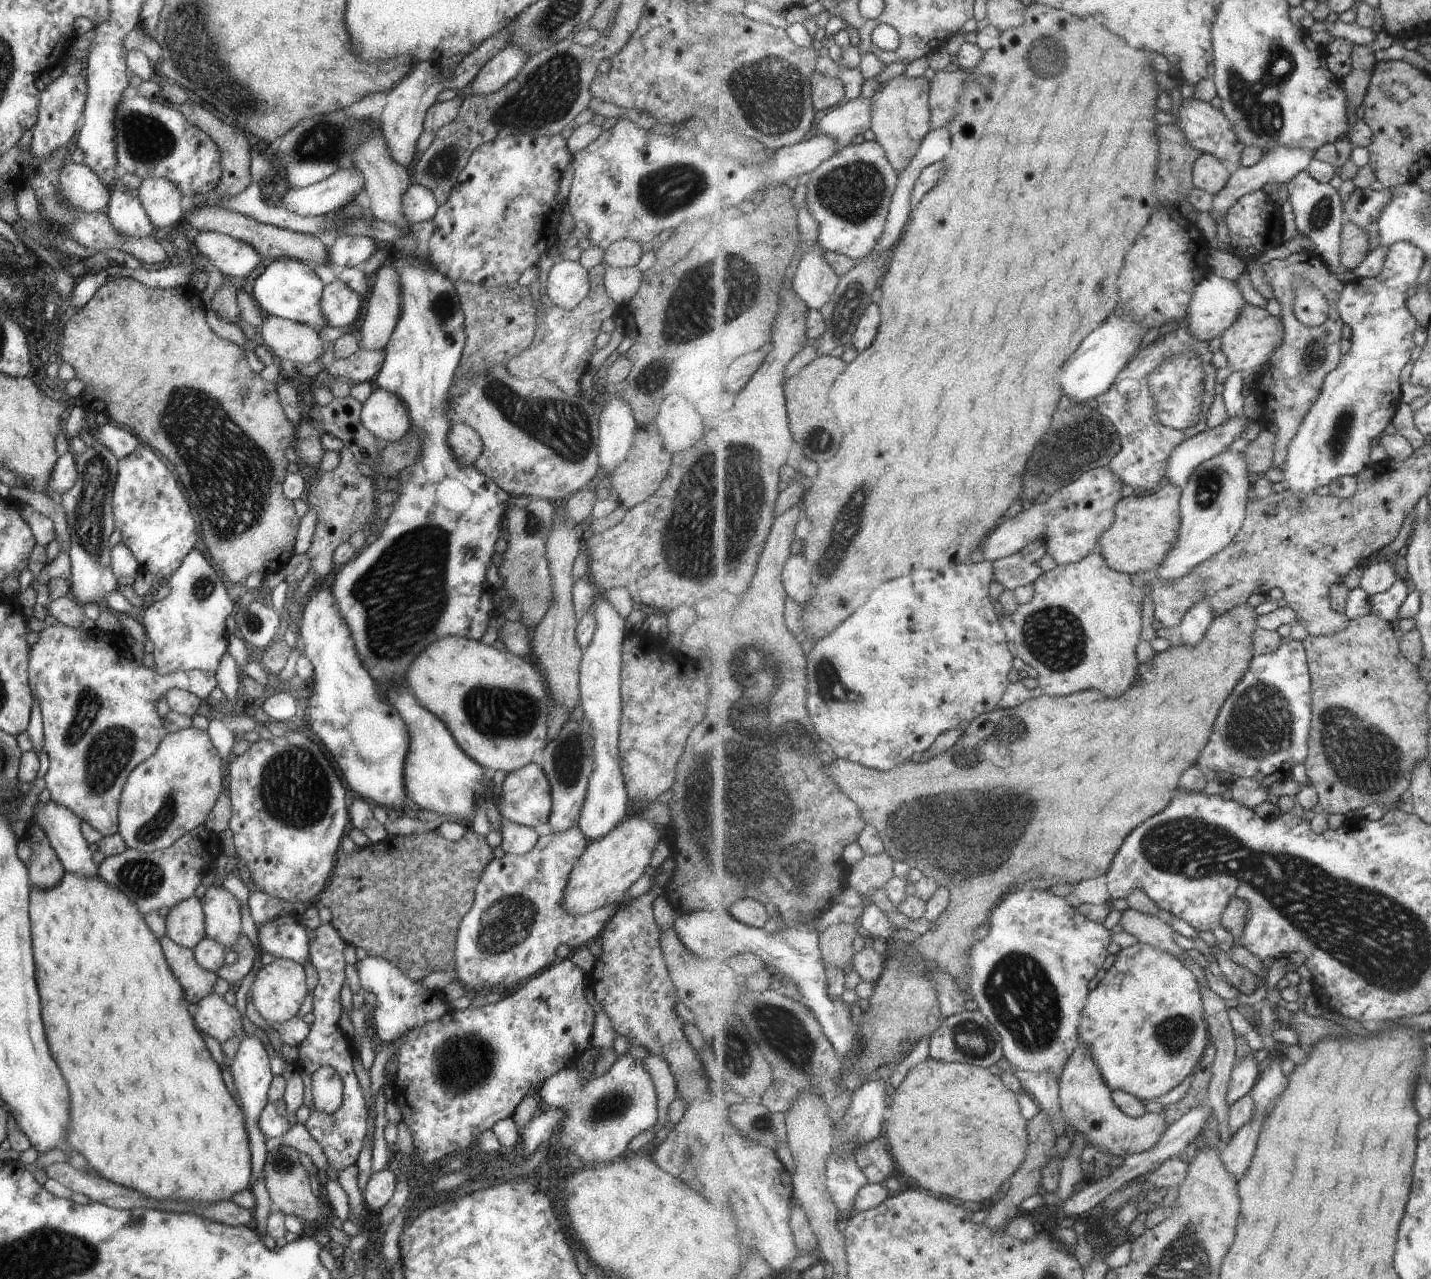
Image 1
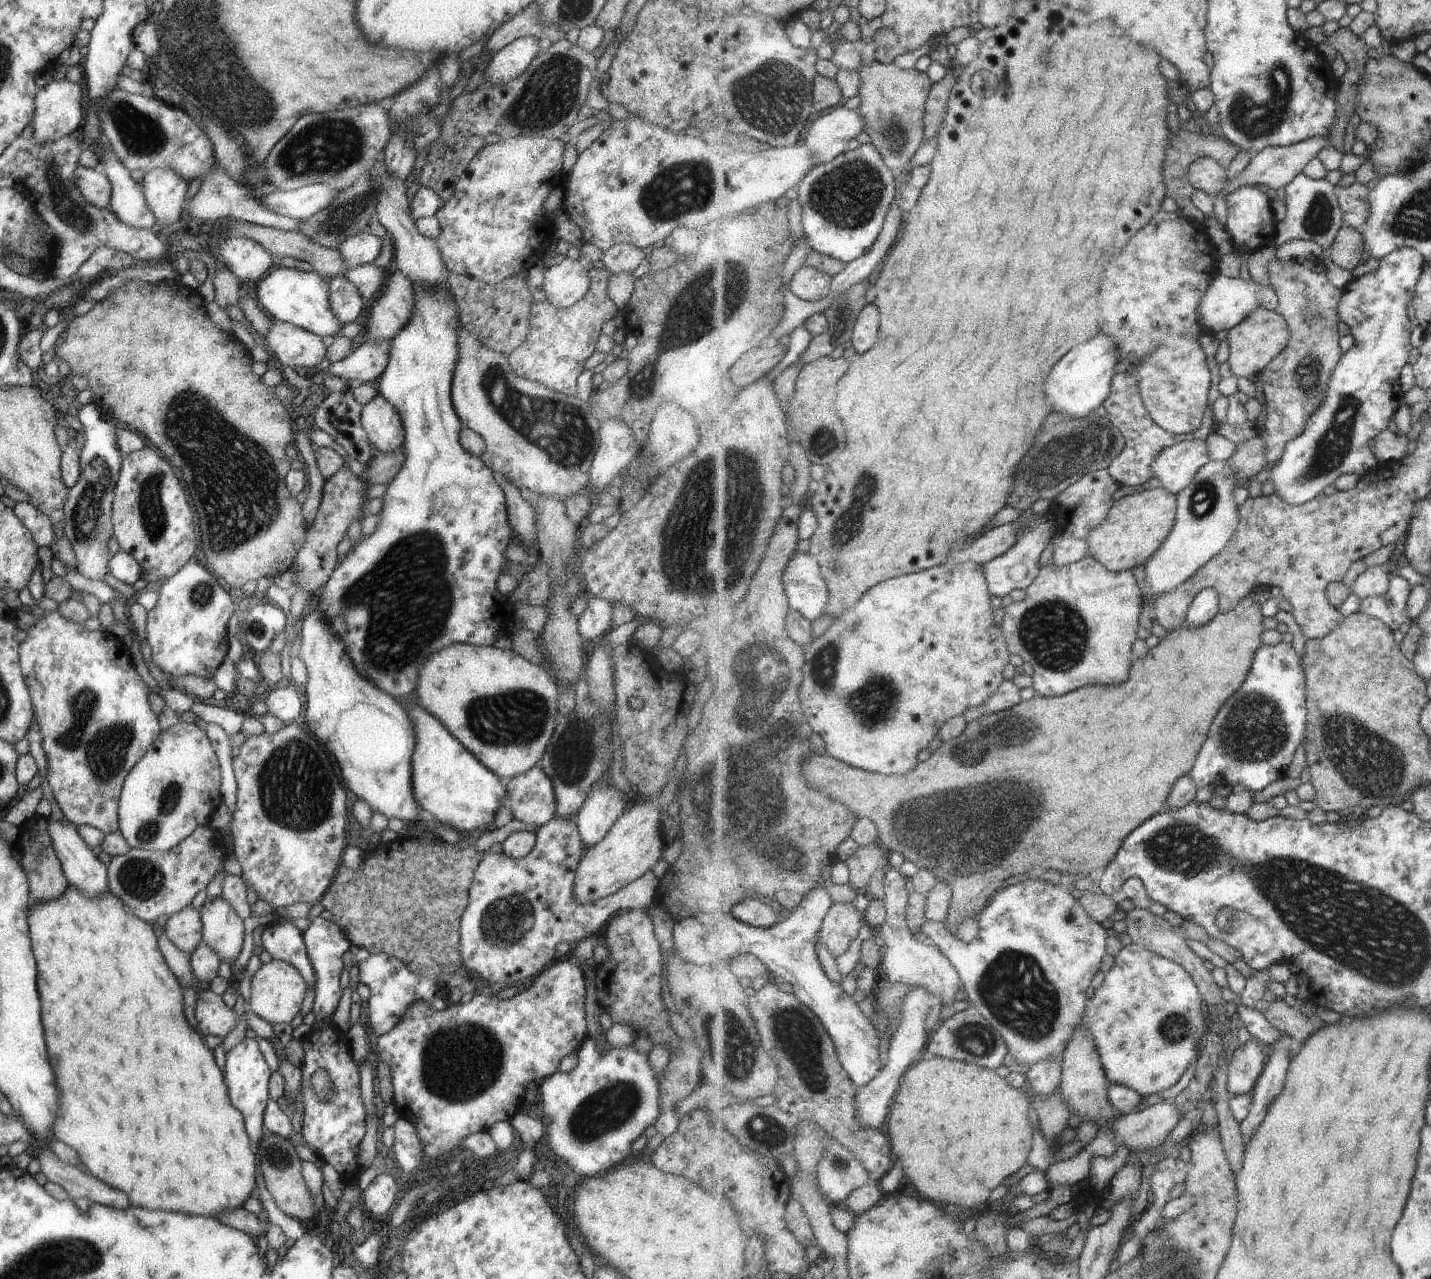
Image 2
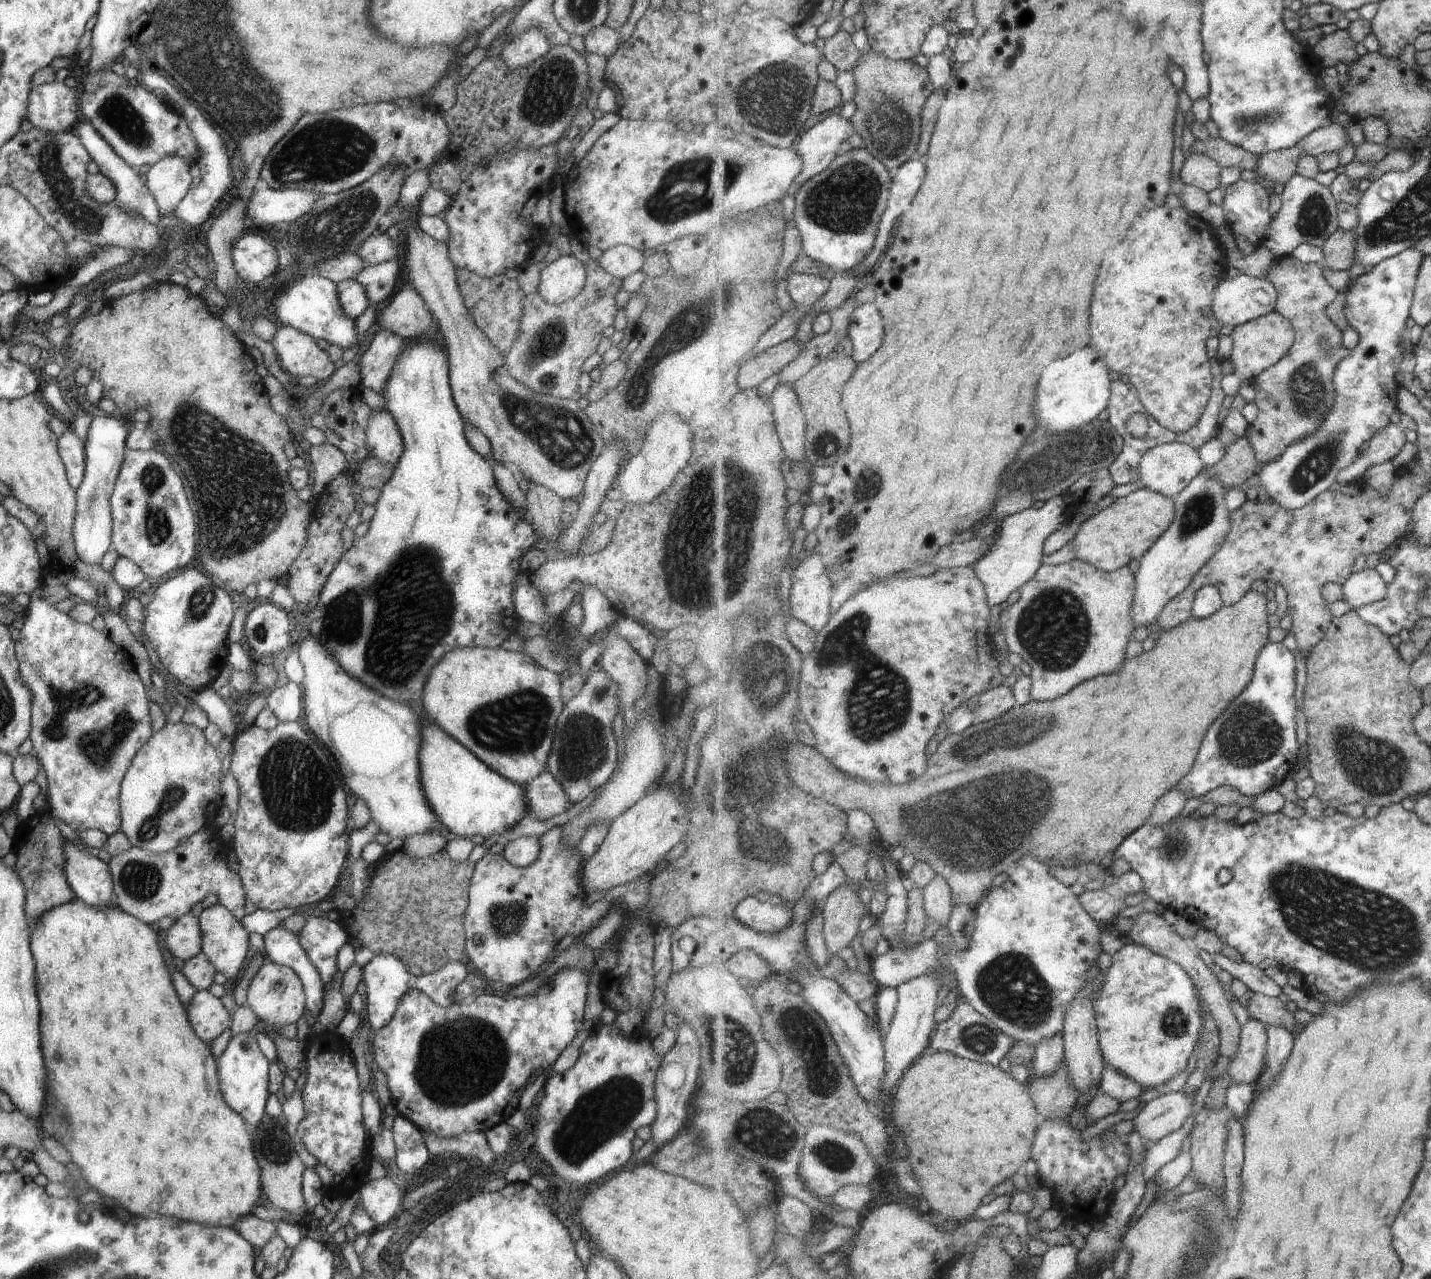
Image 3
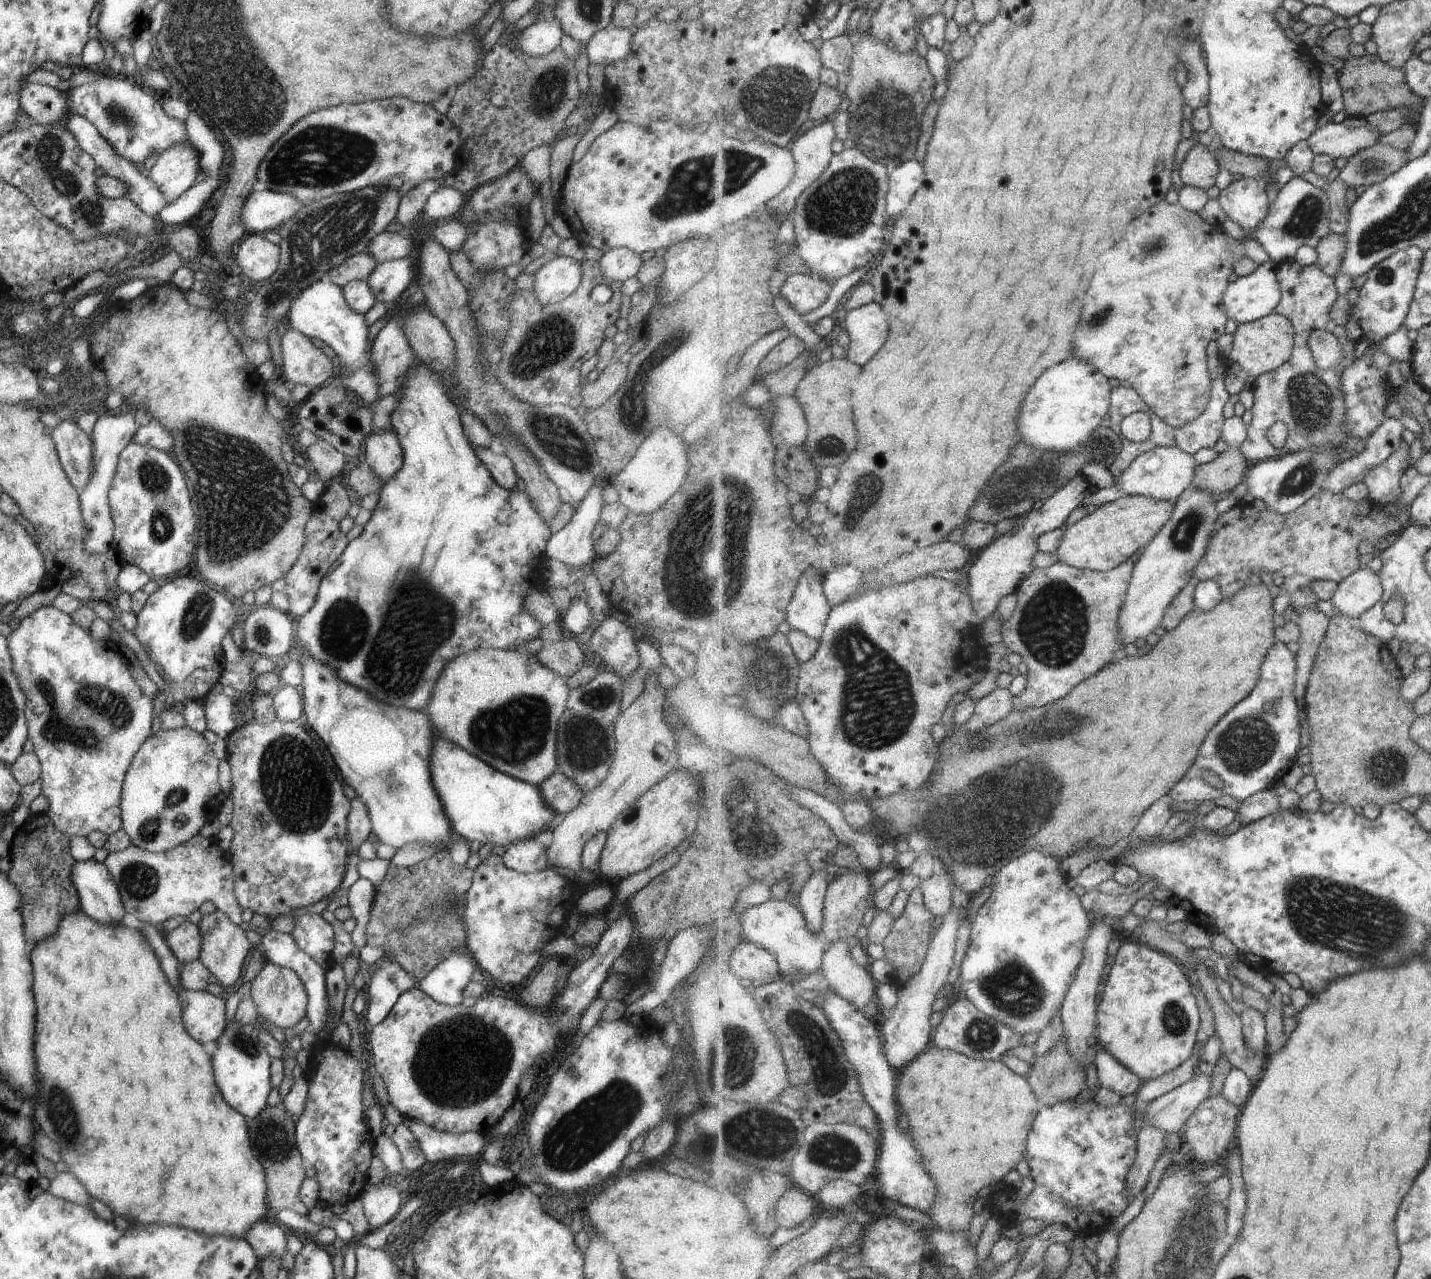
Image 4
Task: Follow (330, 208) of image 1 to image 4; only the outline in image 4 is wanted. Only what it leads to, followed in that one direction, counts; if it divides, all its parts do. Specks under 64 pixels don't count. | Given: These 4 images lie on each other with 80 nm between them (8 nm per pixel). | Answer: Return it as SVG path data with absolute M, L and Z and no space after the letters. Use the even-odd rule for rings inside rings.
M269 189L251 191L240 210L240 221L246 234L276 230L303 205L294 196Z

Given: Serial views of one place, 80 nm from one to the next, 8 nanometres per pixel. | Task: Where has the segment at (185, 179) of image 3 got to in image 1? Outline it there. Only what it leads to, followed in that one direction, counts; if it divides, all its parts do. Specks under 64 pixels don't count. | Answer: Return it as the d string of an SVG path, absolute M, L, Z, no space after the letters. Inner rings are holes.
M149 176L142 180L135 194L155 228L165 228L183 221L185 213L181 210L181 192L167 178Z

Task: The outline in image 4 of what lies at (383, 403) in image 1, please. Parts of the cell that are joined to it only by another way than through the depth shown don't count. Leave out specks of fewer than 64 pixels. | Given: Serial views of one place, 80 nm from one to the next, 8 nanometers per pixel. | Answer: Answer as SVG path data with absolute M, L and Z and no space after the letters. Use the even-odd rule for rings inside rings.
M390 428L369 433L366 436L364 455L358 460L365 461L383 484L402 465L402 448L396 434Z

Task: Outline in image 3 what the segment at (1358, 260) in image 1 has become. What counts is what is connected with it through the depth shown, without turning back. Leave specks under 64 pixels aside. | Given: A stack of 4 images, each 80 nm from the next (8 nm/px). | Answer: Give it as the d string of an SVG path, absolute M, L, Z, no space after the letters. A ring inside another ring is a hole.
M1339 228L1322 248L1325 253L1325 266L1332 270L1351 270L1356 263L1357 237L1353 231Z

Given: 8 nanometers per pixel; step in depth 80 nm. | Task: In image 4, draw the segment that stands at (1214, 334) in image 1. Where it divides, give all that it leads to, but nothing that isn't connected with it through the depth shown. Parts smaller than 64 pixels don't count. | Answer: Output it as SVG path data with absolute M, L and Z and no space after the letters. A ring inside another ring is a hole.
M1271 260L1262 263L1253 274L1230 283L1222 298L1229 318L1240 325L1275 313L1282 299L1277 268L1278 264Z

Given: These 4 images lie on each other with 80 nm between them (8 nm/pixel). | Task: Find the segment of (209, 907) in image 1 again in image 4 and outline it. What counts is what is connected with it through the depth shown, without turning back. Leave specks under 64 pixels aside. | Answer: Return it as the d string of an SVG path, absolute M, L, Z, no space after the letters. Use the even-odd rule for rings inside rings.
M217 908L210 913L201 915L197 925L201 935L198 959L205 965L210 974L217 978L218 984L222 988L232 985L241 976L243 958L245 958L247 950L251 948L245 930L240 925L233 924L229 917Z

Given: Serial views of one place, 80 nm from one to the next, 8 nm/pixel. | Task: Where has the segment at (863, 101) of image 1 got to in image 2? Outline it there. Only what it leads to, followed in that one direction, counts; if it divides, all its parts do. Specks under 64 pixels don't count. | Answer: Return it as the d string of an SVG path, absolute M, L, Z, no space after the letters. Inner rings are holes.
M841 105L834 111L820 116L810 124L809 134L803 142L815 154L813 168L833 162L847 151L847 144L863 134L865 120L859 109L849 110Z

